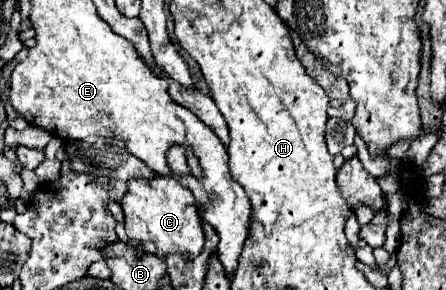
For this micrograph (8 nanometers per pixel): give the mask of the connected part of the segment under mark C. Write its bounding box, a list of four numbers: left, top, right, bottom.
[122,145,204,257]

